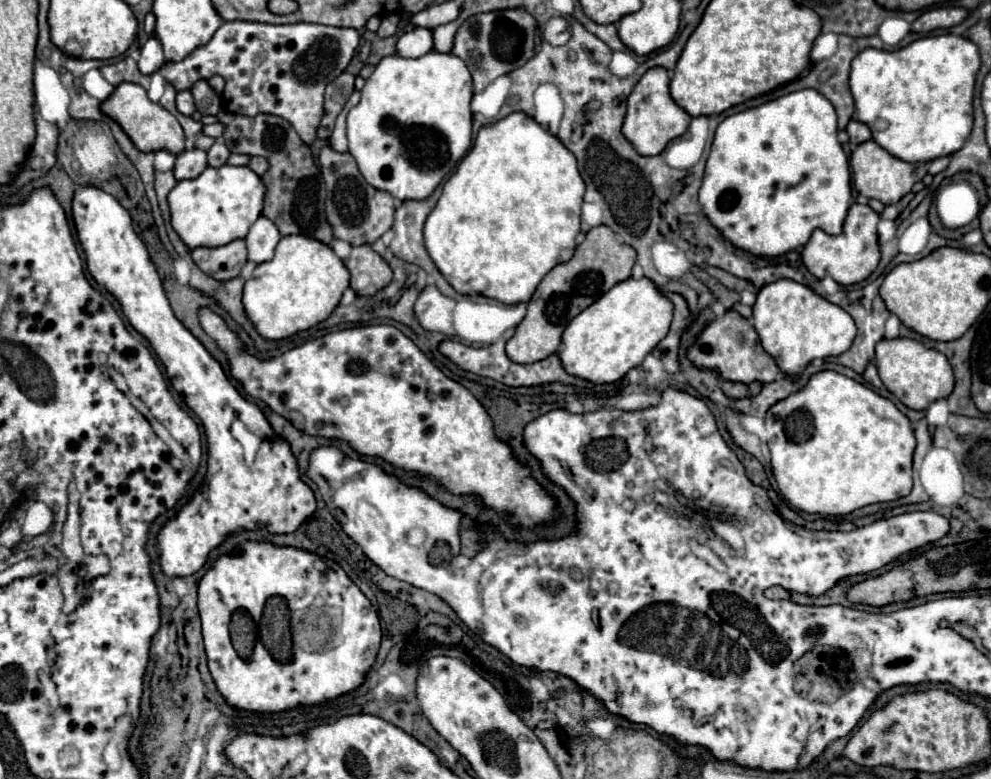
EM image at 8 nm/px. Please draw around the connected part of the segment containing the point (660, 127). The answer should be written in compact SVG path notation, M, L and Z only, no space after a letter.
M665 67L649 69L627 99L627 117L623 123L623 135L637 147L639 155L659 155L671 139L681 137L691 123L691 115L681 109L669 95L669 77Z

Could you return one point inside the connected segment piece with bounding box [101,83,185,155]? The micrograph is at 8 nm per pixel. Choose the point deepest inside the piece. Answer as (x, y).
(151, 127)

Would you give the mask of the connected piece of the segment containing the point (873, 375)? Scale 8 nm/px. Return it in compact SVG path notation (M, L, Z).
M873 361L867 363L865 373L863 373L863 379L865 379L867 383L871 383L873 387L883 387L883 383L881 383L881 379L879 379L879 375L877 375L877 367L875 367Z

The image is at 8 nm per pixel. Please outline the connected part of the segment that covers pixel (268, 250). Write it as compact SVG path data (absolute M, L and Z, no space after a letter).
M261 215L251 225L251 229L249 229L247 237L245 237L249 259L255 261L255 263L271 261L273 259L273 251L275 251L279 239L281 239L281 233L275 227L275 223L271 219L267 219L267 217Z

